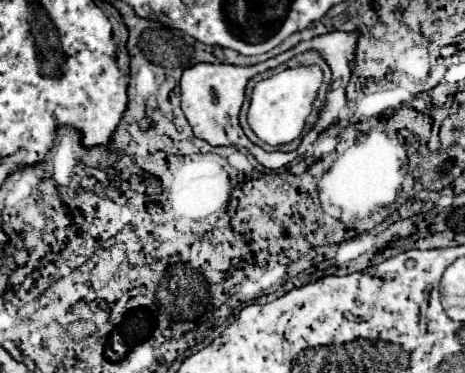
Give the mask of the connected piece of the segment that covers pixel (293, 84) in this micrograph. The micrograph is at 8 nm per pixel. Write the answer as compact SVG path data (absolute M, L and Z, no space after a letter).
M297 67L297 69L285 69L269 79L259 81L253 89L247 115L247 121L251 129L257 133L257 137L269 145L289 143L297 139L303 131L305 117L311 111L311 103L321 85L321 79L323 75L317 67Z

